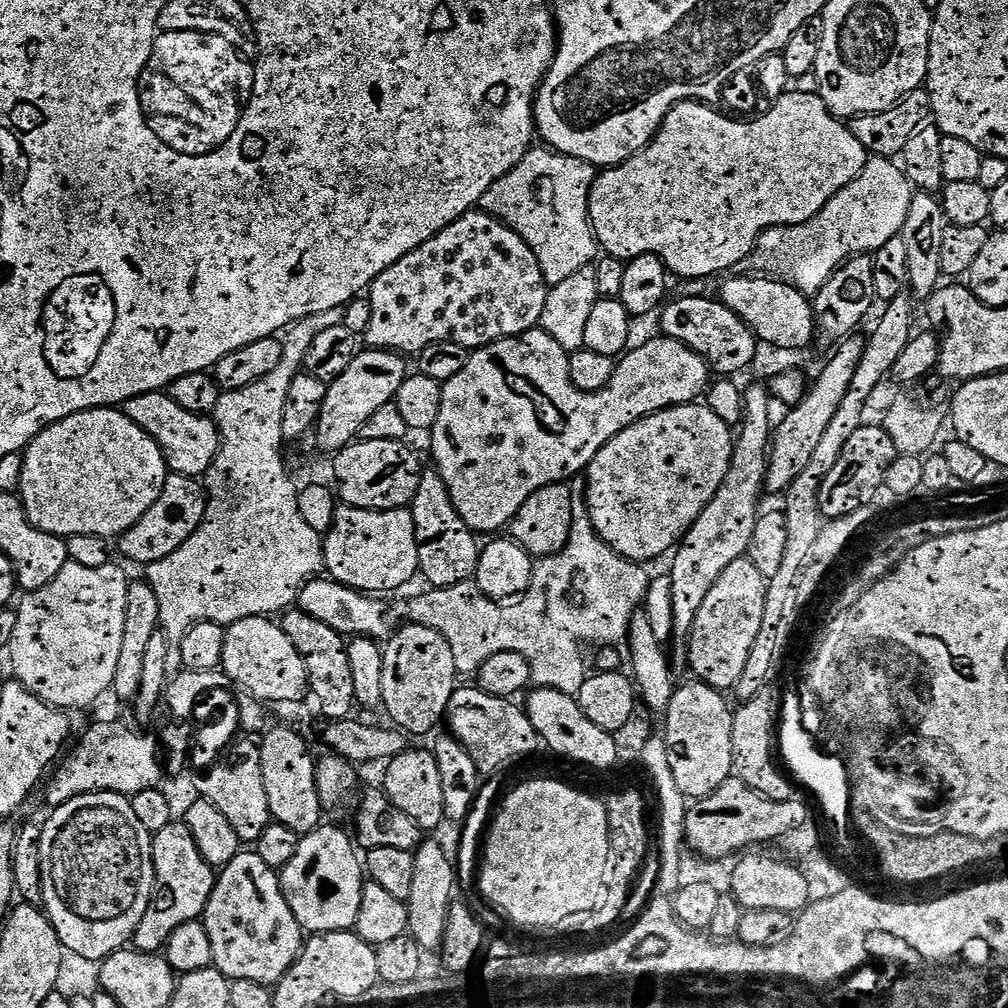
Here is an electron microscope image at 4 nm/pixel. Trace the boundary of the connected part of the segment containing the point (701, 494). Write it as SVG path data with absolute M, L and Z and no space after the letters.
M700 402L679 404L676 408L667 408L661 412L643 416L638 422L626 426L626 430L622 430L614 438L610 438L610 442L606 442L606 446L602 446L602 450L598 450L598 454L588 463L586 469L586 477L588 476L586 503L596 532L615 552L632 560L635 564L647 565L648 560L656 560L659 556L664 555L667 557L683 541L684 536L691 530L692 523L699 518L702 510L706 510L706 506L712 501L714 494L718 494L718 486L722 486L722 482L730 470L733 443L733 429L726 422L722 422L722 418L718 418L718 414L714 414Z

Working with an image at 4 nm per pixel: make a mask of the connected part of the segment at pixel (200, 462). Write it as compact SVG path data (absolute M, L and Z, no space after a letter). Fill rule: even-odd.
M167 391L138 394L125 402L122 410L135 424L142 426L142 430L146 430L146 434L150 434L154 442L158 442L164 461L172 472L200 478L216 461L222 437L215 419L212 416L199 416L190 414L190 410L182 410L182 406L178 406L178 402L174 402L174 398L170 398Z

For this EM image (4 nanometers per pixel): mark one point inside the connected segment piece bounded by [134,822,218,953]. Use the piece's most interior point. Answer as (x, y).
(185, 880)

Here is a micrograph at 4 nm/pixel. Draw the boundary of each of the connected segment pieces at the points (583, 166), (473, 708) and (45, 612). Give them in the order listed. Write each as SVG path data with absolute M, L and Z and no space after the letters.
M534 146L525 154L522 162L518 162L518 166L510 170L510 174L502 174L502 178L498 178L498 182L494 182L494 186L484 192L483 211L509 224L534 250L538 264L542 266L544 280L550 286L566 282L566 278L578 274L578 270L589 267L597 259L596 232L588 213L592 185L595 184L597 175L597 169L584 160L556 152L547 146Z
M478 686L457 687L448 703L447 731L474 758L482 774L500 772L515 760L524 760L542 748L538 730L530 722L527 711L511 699L503 700L494 694L486 694Z
M70 562L58 570L58 578L54 578L54 582L46 582L46 586L27 593L23 597L25 600L15 609L17 625L10 649L15 679L52 708L88 708L112 687L118 658L122 655L126 594L130 583L130 576L118 564L78 566Z

